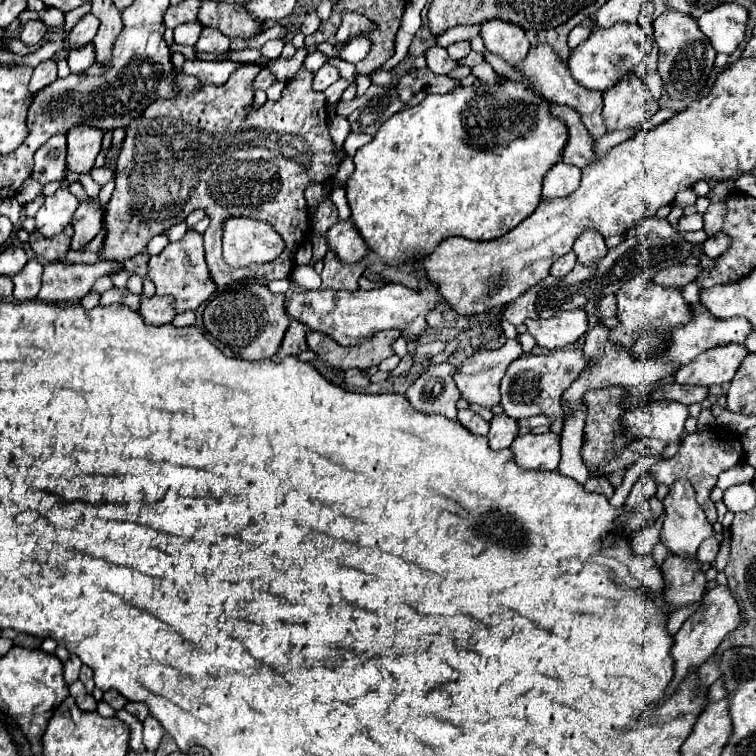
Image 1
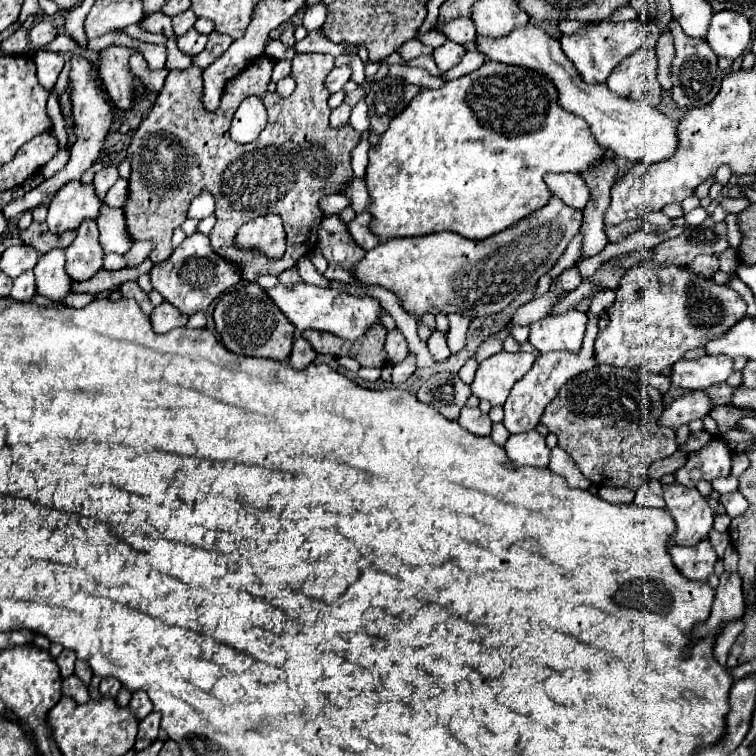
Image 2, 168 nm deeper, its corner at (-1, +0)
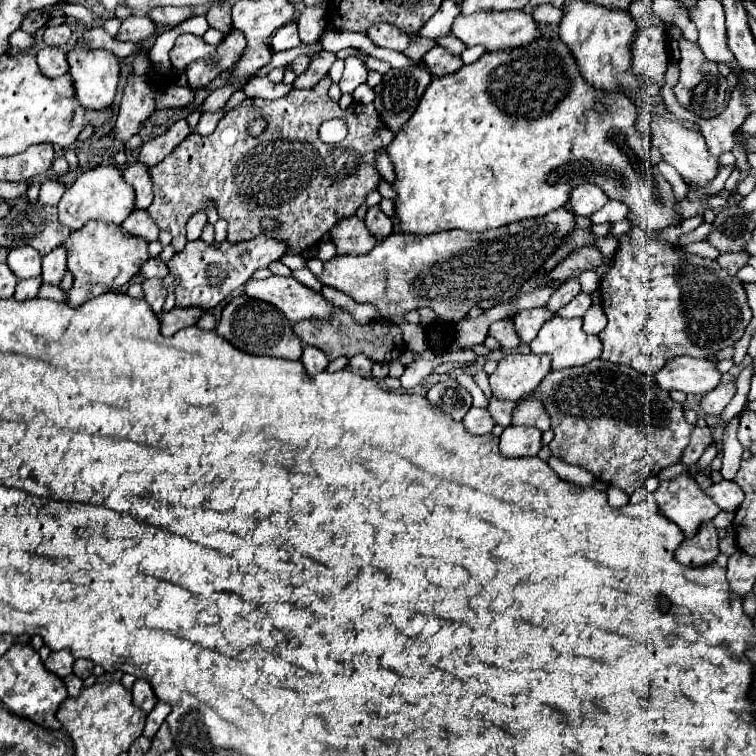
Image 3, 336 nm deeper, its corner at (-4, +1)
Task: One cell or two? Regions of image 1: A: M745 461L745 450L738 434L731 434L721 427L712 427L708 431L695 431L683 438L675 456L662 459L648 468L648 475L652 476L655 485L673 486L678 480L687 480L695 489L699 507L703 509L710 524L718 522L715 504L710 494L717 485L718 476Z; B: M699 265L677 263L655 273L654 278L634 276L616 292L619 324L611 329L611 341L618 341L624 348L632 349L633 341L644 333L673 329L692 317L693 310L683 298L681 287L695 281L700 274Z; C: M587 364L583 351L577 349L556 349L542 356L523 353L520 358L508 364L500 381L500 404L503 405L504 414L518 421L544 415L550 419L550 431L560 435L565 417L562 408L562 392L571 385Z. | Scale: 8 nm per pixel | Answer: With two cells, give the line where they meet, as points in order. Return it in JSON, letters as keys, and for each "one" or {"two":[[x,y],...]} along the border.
{"A":"one","B":{"two":[[651,281],[659,285],[678,287],[680,289]]},"C":"one"}

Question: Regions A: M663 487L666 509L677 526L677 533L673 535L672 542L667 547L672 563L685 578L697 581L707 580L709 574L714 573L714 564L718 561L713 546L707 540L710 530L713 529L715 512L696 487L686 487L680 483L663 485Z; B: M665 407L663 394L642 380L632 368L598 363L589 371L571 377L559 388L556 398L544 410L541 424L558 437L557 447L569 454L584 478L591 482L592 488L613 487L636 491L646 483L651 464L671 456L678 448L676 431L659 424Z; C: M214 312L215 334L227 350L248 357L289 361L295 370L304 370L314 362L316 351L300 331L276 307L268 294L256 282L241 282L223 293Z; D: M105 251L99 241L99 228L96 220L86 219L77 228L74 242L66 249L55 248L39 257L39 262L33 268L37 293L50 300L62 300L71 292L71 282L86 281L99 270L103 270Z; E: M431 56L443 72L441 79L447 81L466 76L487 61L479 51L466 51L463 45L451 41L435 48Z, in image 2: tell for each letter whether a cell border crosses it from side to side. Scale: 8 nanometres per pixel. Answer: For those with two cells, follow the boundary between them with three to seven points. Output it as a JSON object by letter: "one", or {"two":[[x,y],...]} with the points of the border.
{"A":{"two":[[706,539],[701,539],[689,546],[678,545],[672,542]]},"B":"one","C":{"two":[[297,331],[293,337],[288,359]]},"D":{"two":[[65,249],[64,269],[73,280]]},"E":{"two":[[466,51],[453,66],[443,72]]}}

